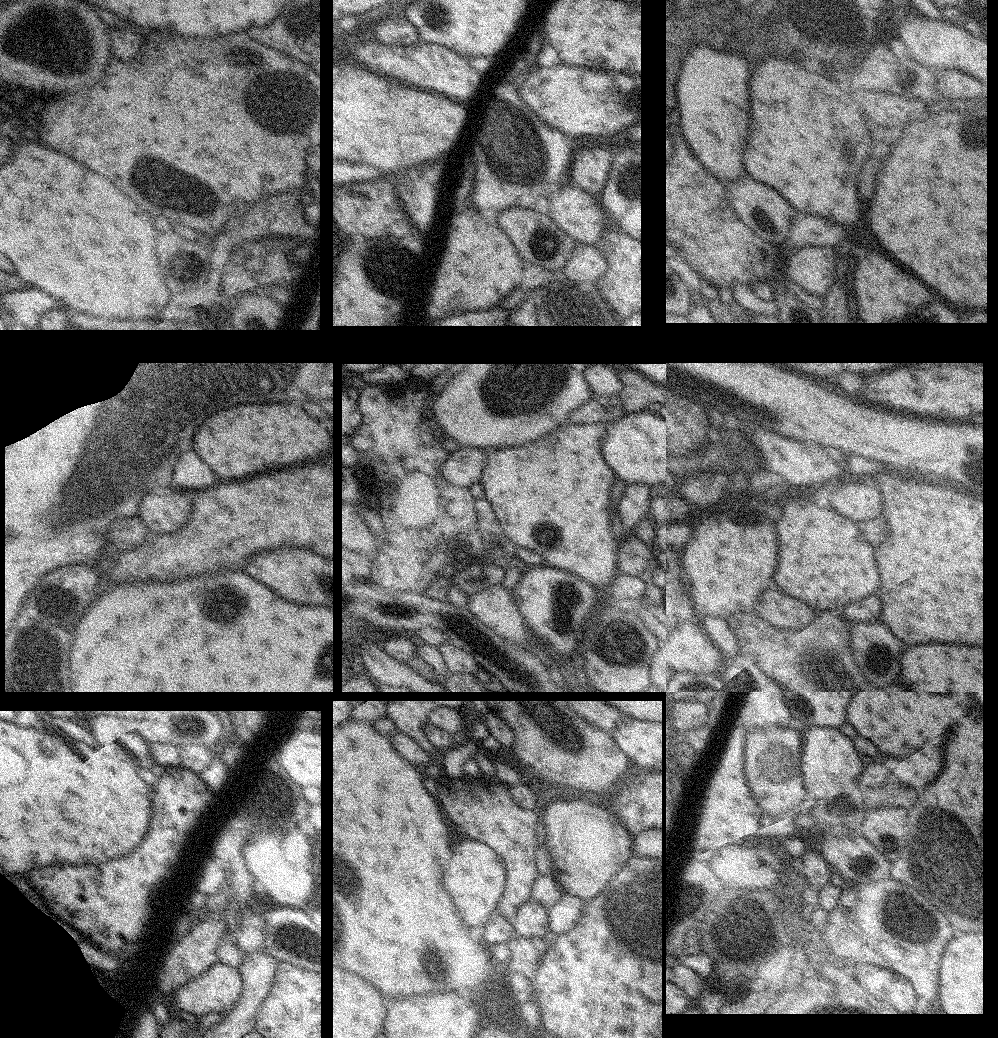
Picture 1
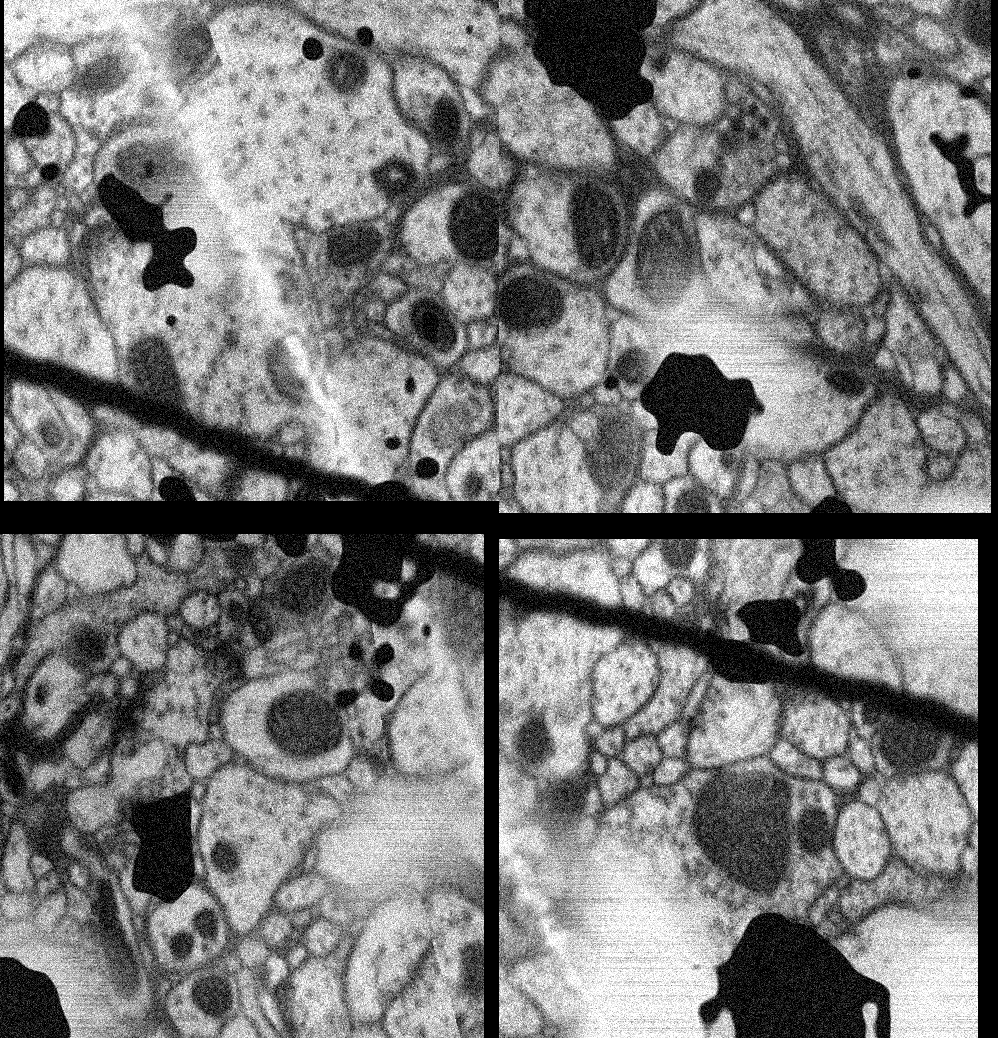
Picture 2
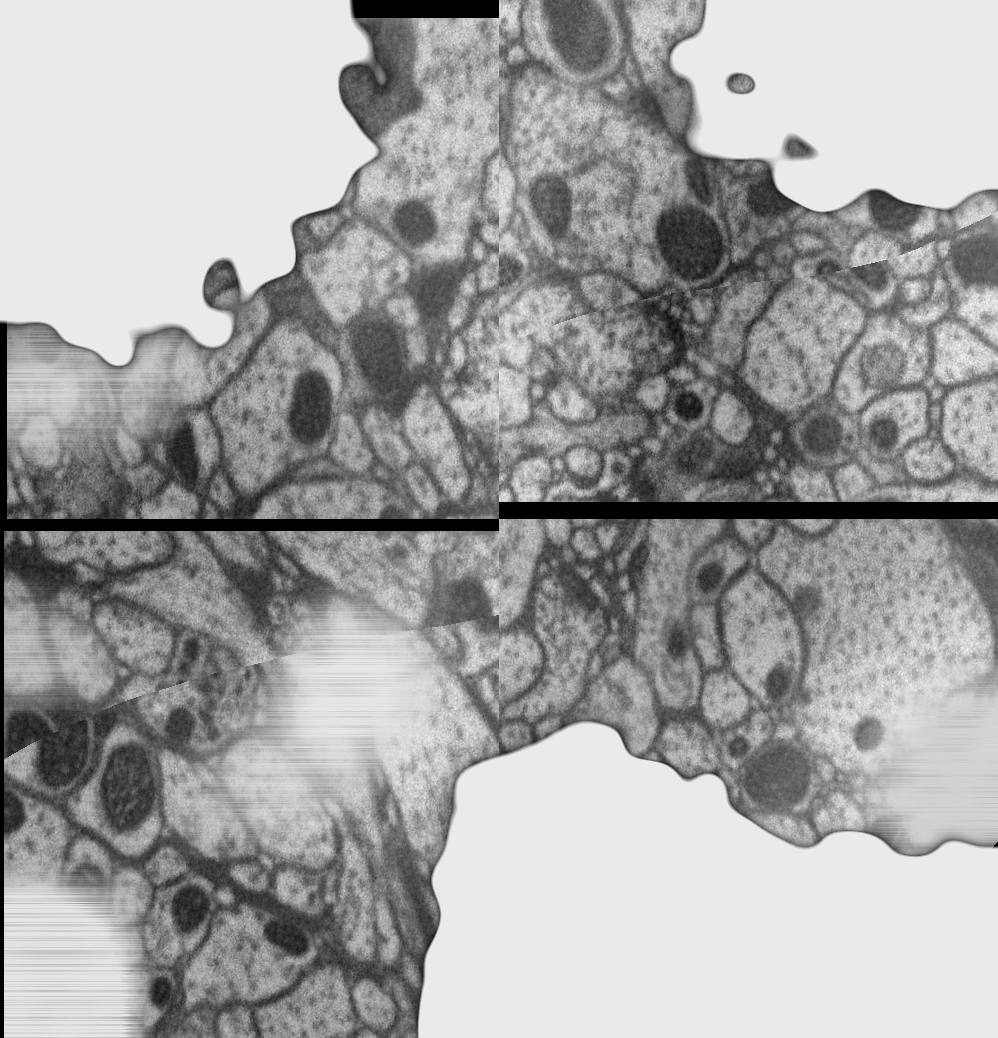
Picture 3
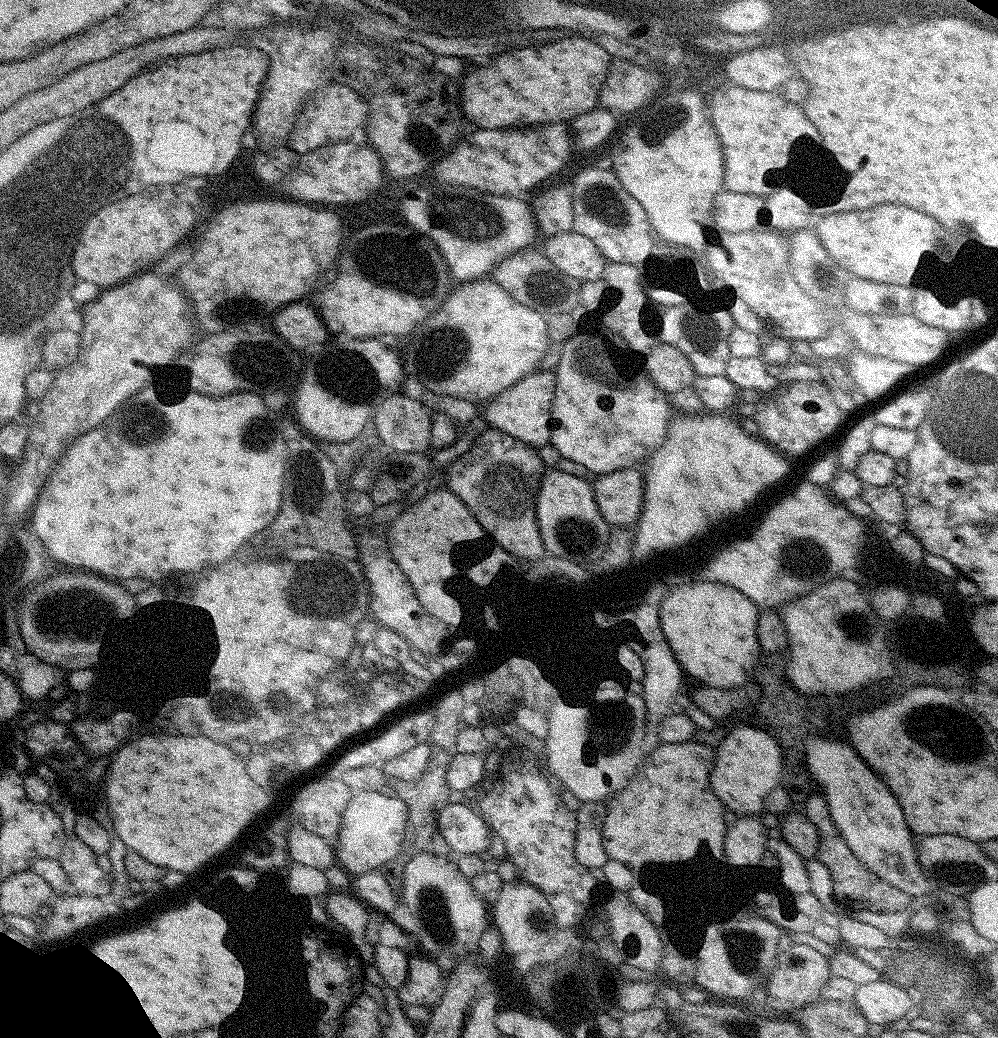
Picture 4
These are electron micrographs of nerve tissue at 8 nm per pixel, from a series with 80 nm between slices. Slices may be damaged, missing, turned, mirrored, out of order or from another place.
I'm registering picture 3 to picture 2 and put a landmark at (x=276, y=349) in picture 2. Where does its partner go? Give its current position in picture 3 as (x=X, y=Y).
(x=665, y=214)

